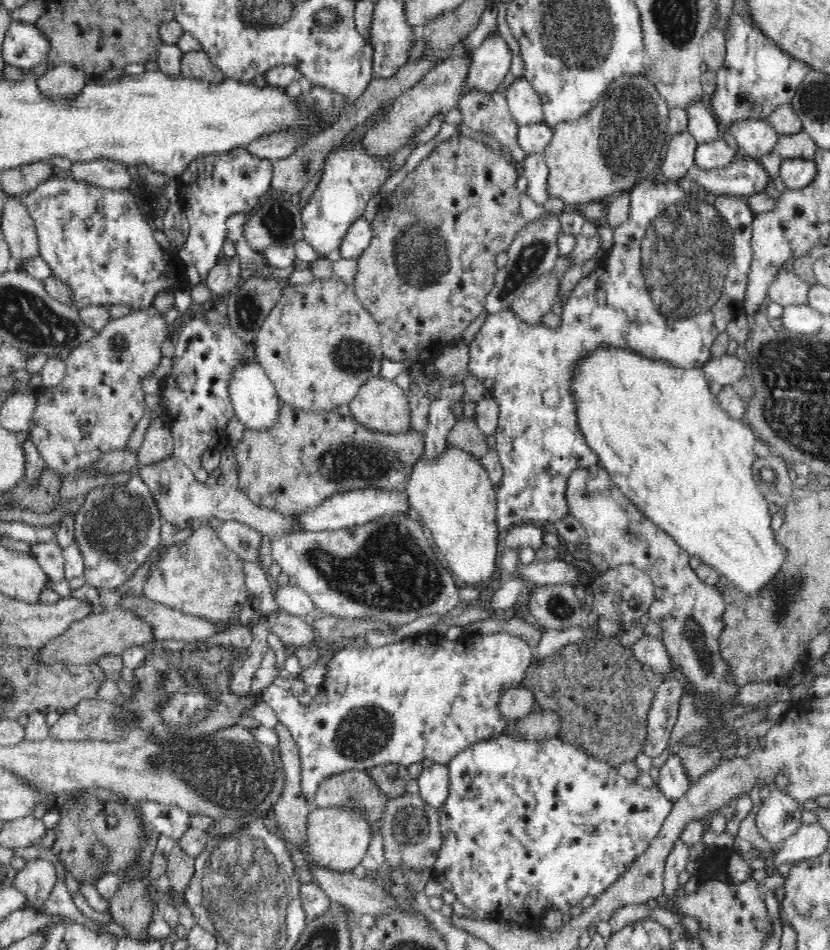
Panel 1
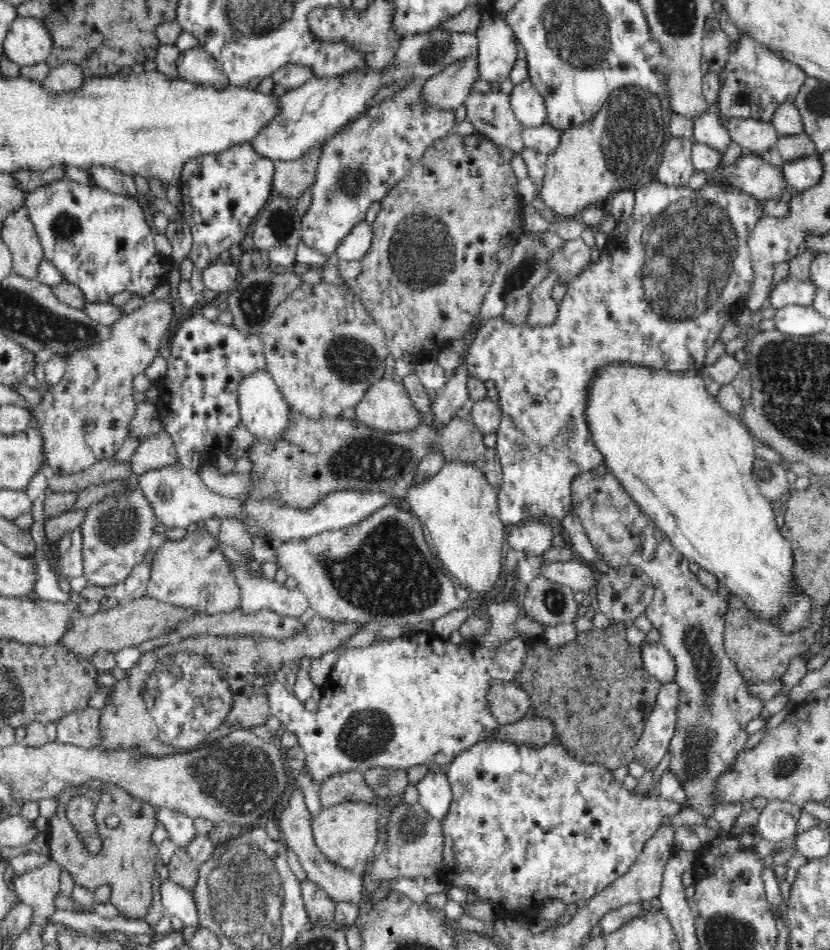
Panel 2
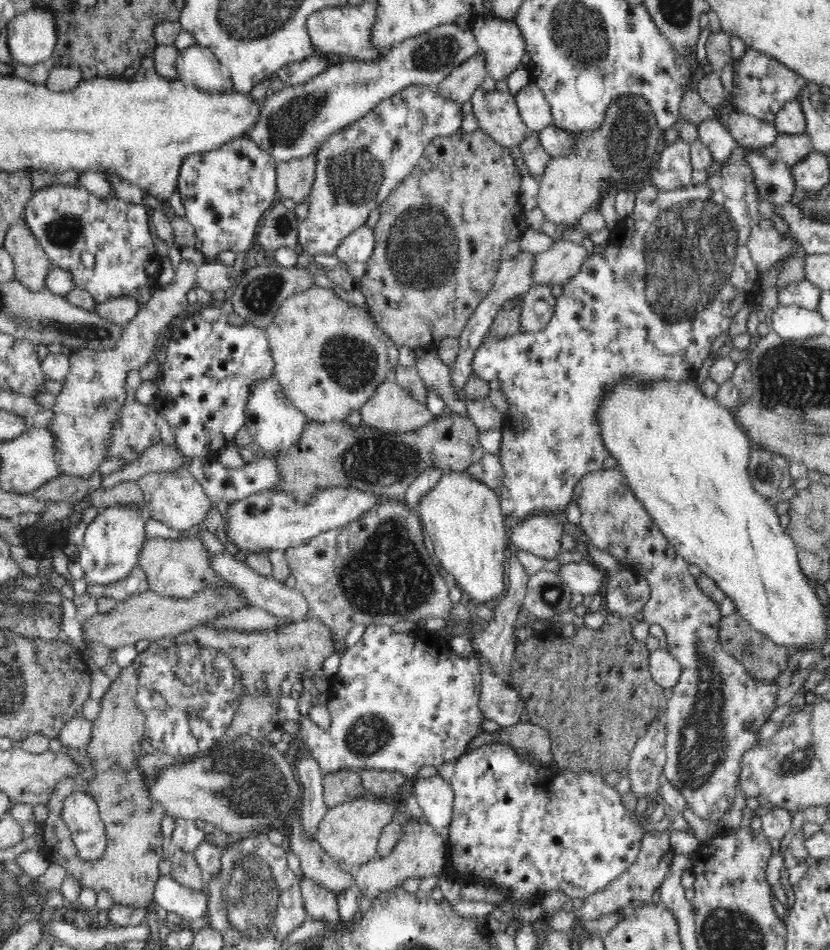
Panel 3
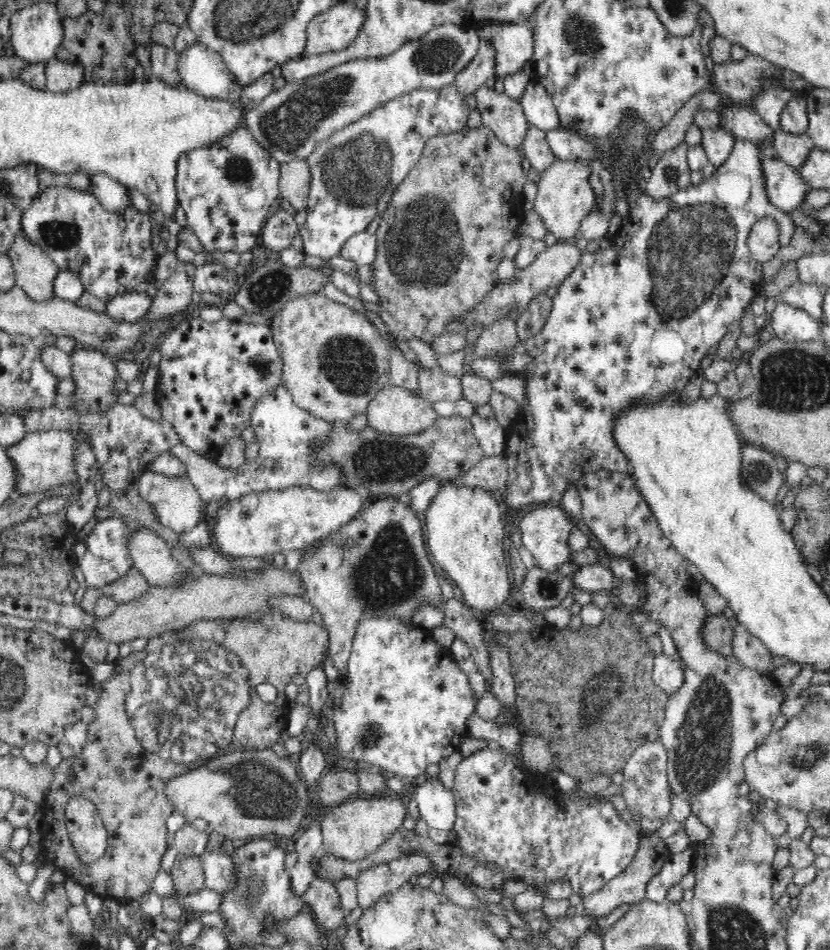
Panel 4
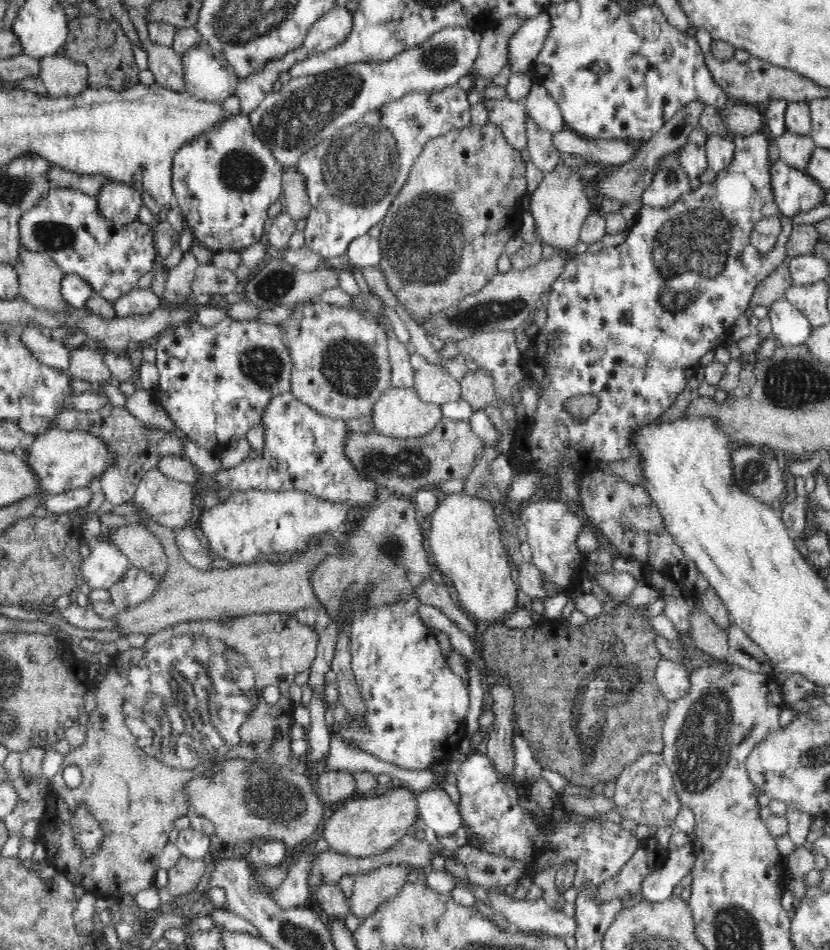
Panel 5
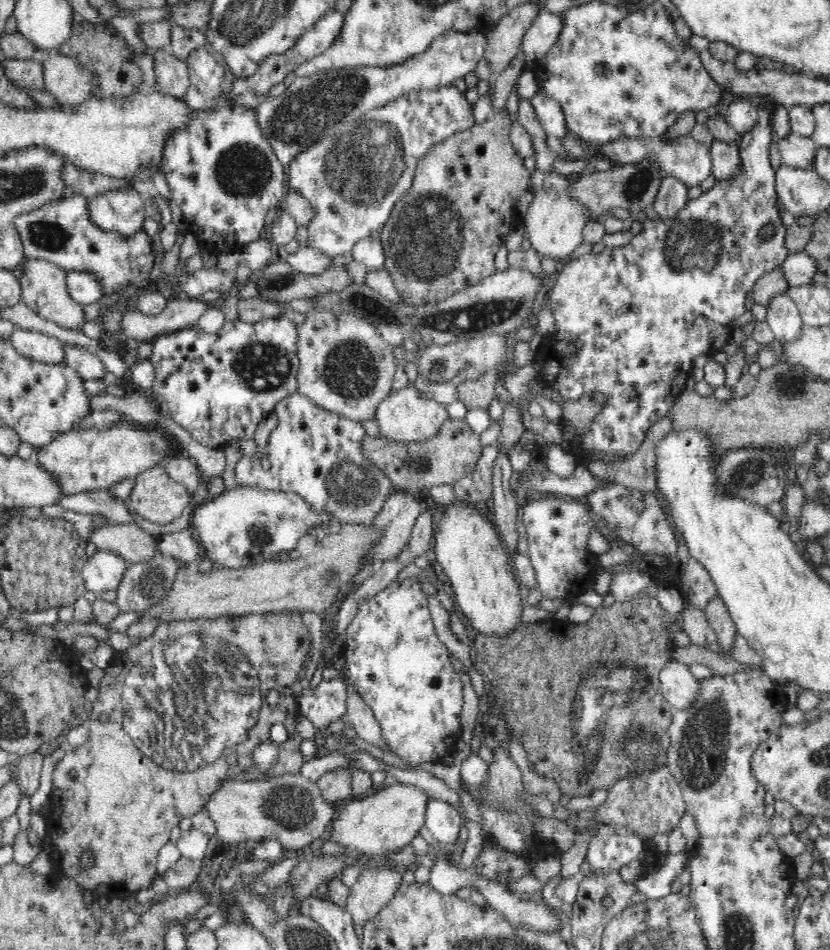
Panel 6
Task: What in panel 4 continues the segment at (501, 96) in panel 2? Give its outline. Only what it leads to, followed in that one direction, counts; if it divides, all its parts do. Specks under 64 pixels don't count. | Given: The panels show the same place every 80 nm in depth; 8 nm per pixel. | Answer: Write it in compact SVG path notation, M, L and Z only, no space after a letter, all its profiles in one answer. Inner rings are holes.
M485 84L475 90L475 96L483 126L493 130L509 148L520 146L530 126L521 102L510 98L505 92L496 94Z

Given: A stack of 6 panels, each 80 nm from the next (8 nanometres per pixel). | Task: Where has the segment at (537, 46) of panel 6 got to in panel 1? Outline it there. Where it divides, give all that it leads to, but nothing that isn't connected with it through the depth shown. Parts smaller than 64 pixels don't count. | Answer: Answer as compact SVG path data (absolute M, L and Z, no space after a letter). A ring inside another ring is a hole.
M496 24L479 48L470 54L471 65L465 79L464 93L474 86L478 91L494 92L508 74L513 56Z

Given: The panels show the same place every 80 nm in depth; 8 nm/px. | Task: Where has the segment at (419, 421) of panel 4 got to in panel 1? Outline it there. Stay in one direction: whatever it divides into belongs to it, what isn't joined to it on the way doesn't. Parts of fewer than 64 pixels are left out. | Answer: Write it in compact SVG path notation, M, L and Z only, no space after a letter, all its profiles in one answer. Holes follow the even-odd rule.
M383 377L370 378L349 402L352 417L366 428L382 433L399 434L411 428L411 410L407 390Z

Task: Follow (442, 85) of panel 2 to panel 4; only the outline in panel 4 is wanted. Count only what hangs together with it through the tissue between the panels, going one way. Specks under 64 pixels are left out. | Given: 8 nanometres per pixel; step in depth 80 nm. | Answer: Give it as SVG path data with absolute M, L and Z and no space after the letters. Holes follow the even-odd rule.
M482 38L478 52L468 66L456 75L452 84L459 90L461 96L469 97L479 86L484 85L488 78L495 76L495 48L491 46L491 42Z

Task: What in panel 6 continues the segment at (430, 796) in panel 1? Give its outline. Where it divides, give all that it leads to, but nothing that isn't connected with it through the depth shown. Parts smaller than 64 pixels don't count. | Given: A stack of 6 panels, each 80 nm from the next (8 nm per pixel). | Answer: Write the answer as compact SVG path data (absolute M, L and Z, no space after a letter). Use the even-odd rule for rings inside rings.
M430 800L425 827L428 828L436 841L444 844L457 842L462 834L462 822L459 810L454 806L446 802Z

